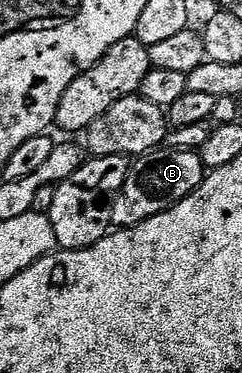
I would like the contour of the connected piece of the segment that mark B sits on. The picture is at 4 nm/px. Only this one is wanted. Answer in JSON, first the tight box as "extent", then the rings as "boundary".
{"extent":[111,147,205,229],"boundary":[[[160,147],[152,152],[134,158],[128,164],[125,183],[111,204],[111,223],[115,229],[128,229],[153,219],[166,209],[173,209],[181,199],[185,199],[197,187],[201,187],[205,176],[203,161],[198,152],[190,149],[169,149]]]}

